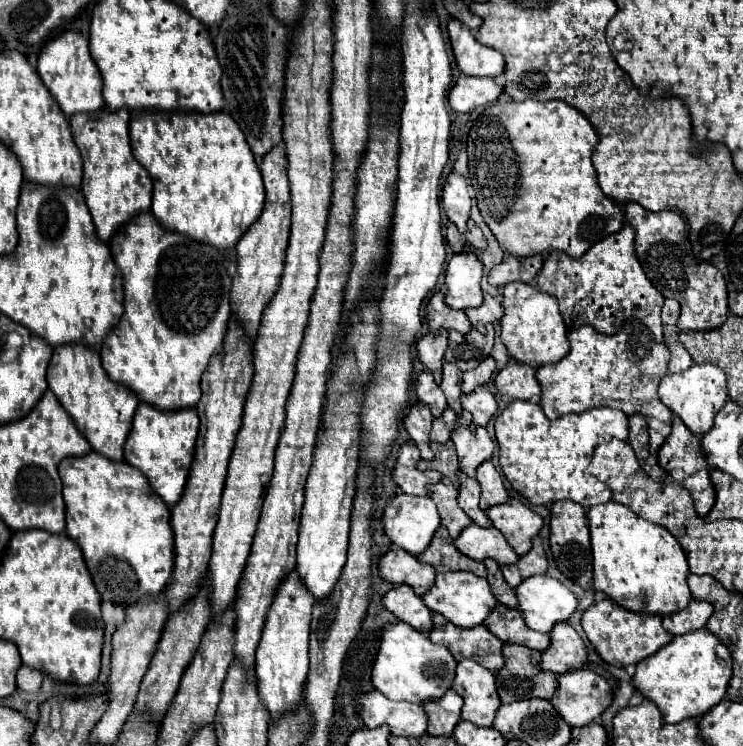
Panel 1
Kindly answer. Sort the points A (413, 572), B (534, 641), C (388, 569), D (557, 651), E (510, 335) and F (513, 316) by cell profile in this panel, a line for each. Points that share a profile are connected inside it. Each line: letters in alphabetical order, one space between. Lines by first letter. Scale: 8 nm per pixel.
A C
B
D
E F

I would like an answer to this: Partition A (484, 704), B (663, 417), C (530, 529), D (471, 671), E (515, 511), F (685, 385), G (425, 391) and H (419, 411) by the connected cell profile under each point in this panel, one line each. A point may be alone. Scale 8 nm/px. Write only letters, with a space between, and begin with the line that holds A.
A D
B
C E
F
G
H

